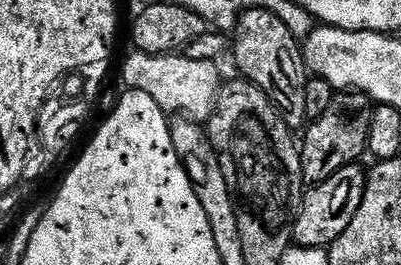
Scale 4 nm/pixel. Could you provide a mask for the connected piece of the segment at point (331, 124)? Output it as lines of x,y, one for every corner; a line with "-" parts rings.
357,90
334,93
331,104
318,119
310,121
304,131
305,139
300,139
301,177
306,183
316,184
327,180
339,168
354,165
357,158
366,157
368,128
372,121
374,103
366,94

